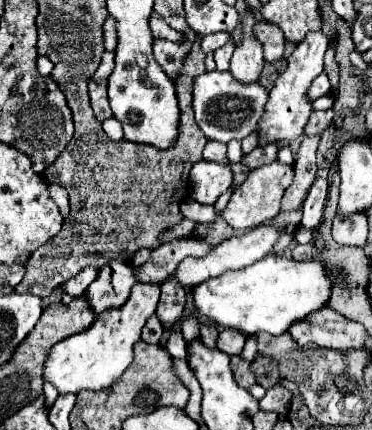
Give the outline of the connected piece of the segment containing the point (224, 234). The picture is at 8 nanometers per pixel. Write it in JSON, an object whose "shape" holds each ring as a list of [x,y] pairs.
{"shape":[[[215,221],[215,223],[211,223],[211,229],[209,229],[209,235],[205,237],[205,241],[211,245],[219,245],[219,241],[231,239],[235,235],[237,235],[237,231],[231,229],[225,221]]]}

